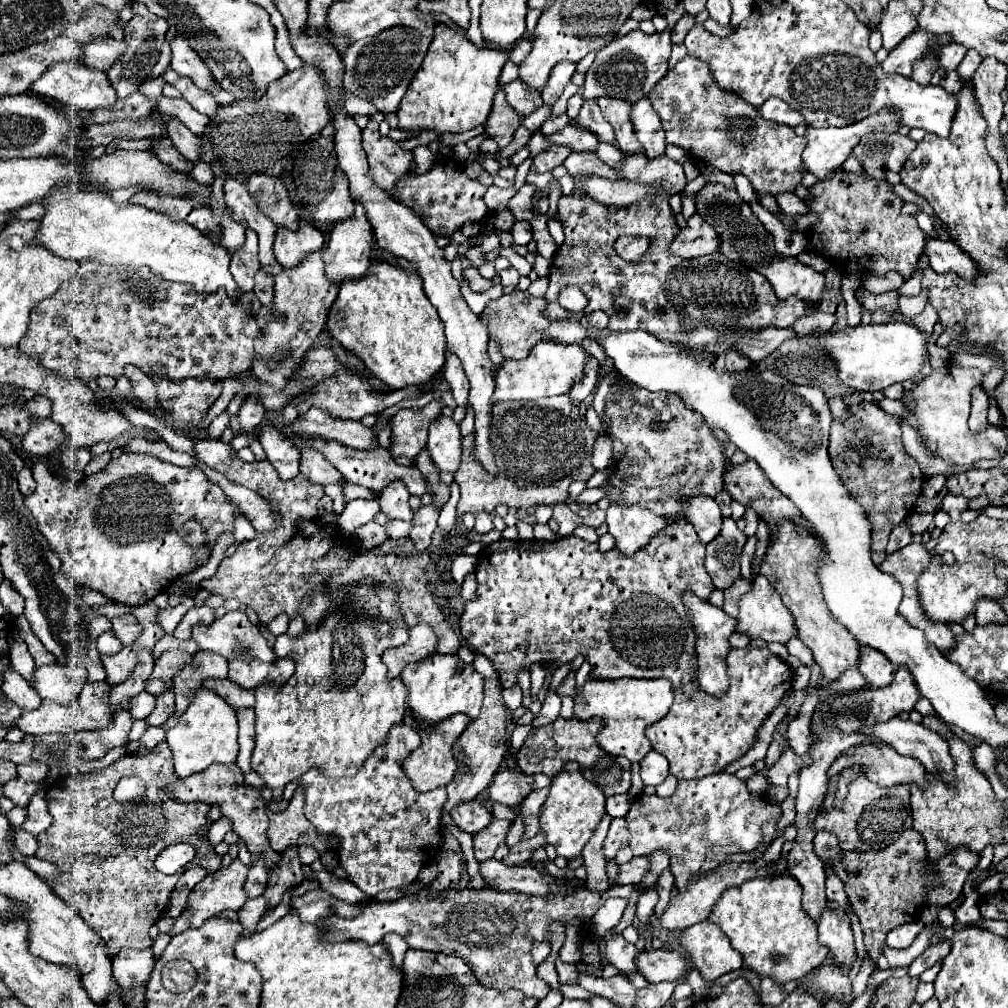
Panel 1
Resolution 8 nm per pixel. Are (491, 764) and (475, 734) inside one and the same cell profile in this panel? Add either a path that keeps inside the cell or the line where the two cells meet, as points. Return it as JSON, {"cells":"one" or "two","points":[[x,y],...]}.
{"cells":"one","points":[[483,749]]}

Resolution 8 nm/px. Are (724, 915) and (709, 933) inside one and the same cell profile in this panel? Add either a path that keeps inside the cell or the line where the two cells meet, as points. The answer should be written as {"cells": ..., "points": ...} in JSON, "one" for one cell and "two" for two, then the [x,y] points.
{"cells":"two","points":[[708,920],[718,924],[719,928],[728,936],[730,945],[742,955],[744,968]]}

